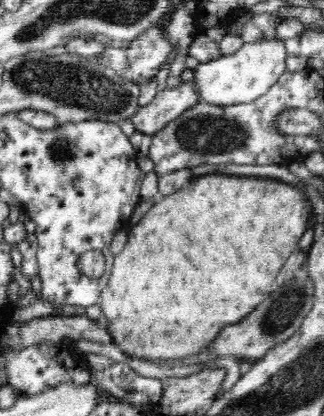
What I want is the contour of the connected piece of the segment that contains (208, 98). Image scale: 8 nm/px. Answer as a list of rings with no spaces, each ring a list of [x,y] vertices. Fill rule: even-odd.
[[[263,39],[260,42],[246,42],[238,52],[221,55],[218,60],[200,63],[193,69],[193,83],[199,102],[214,106],[246,104],[260,98],[286,71],[288,56],[282,40]]]

